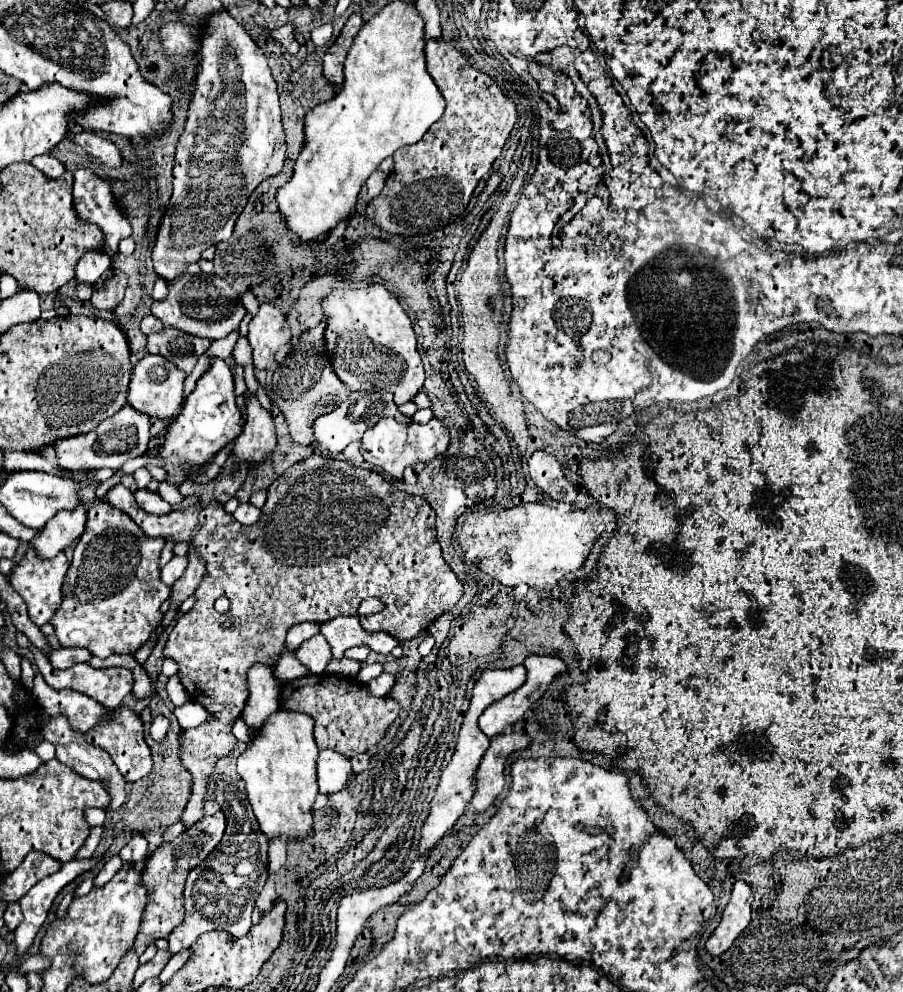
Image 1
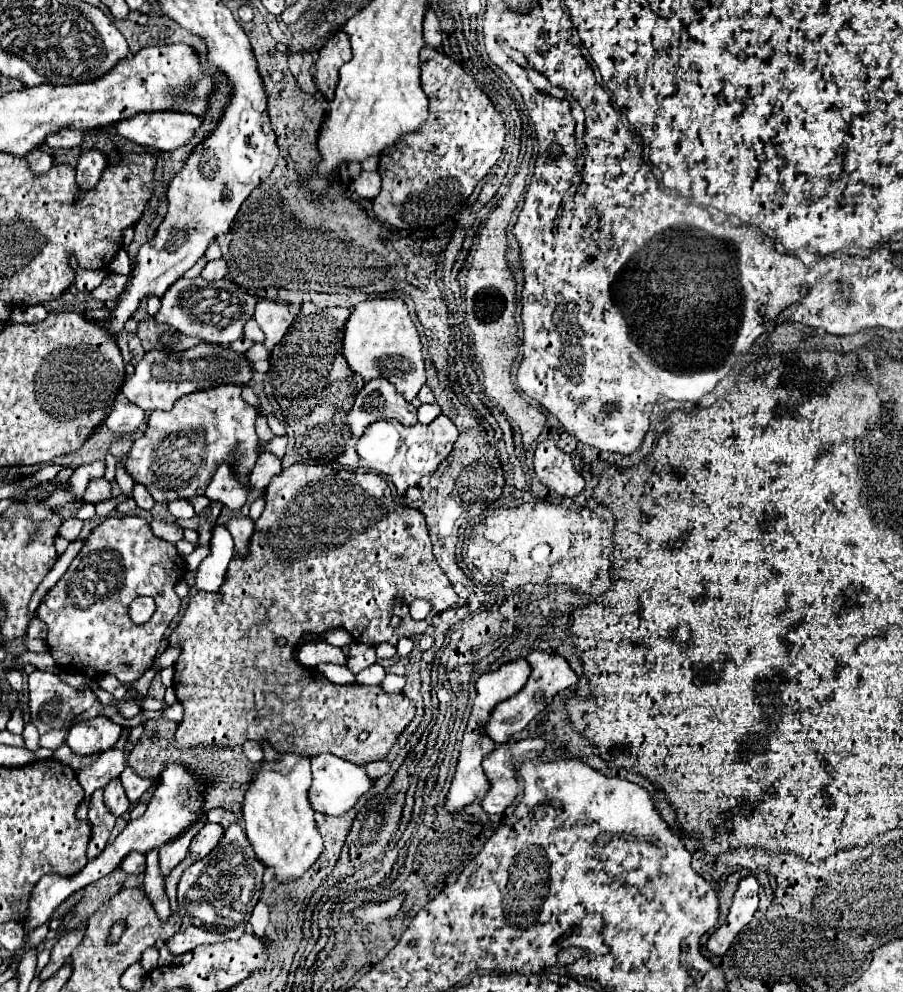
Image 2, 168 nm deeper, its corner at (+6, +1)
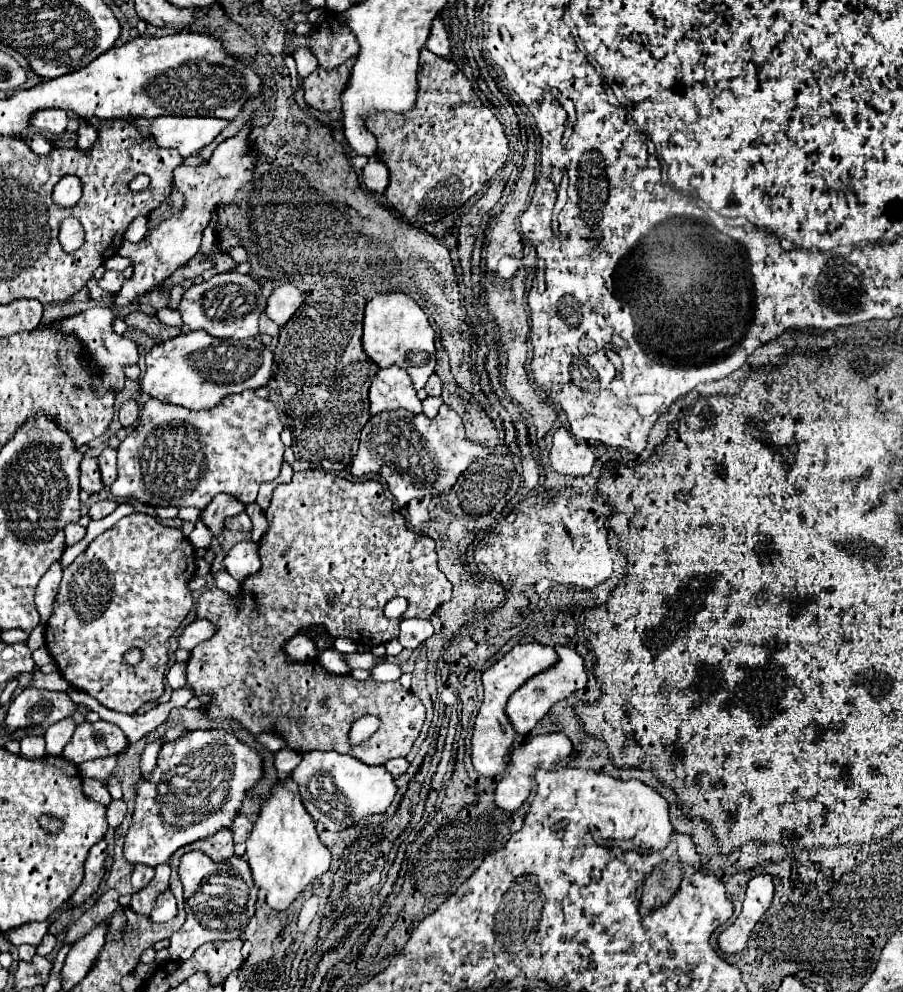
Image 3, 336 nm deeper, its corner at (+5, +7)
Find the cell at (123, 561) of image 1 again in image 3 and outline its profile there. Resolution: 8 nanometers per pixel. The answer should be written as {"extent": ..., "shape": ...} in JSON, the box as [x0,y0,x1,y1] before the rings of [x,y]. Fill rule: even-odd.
{"extent":[44,513,196,713],"shape":[[[132,513],[128,517],[122,517],[112,529],[104,531],[102,535],[98,535],[90,545],[88,549],[78,555],[74,559],[74,563],[66,565],[64,567],[64,575],[62,575],[62,581],[60,581],[60,587],[58,587],[58,593],[54,597],[54,611],[46,623],[46,633],[44,633],[44,639],[46,639],[46,647],[54,659],[54,663],[58,665],[60,673],[66,677],[66,681],[72,685],[72,687],[78,687],[82,691],[86,691],[88,695],[96,697],[104,707],[108,709],[114,709],[114,711],[120,711],[120,713],[136,713],[144,703],[148,701],[156,701],[162,691],[164,691],[164,671],[166,671],[166,663],[168,663],[168,639],[170,635],[178,629],[180,621],[186,617],[186,613],[192,609],[192,595],[190,591],[186,589],[186,583],[196,575],[196,555],[194,555],[194,547],[190,545],[188,537],[176,529],[176,527],[166,527],[166,525],[160,525],[154,517],[146,515],[146,513]],[[132,647],[140,647],[144,651],[144,659],[140,665],[136,667],[126,667],[122,663],[122,655],[132,649]]]}

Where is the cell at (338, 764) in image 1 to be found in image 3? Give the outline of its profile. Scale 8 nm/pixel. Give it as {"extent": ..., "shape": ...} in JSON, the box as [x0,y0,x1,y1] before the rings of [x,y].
{"extent":[292,751,396,831],"shape":[[[336,751],[304,753],[292,777],[300,785],[302,803],[312,819],[320,821],[328,831],[342,831],[362,817],[384,813],[396,795],[396,783],[384,767],[372,767]]]}

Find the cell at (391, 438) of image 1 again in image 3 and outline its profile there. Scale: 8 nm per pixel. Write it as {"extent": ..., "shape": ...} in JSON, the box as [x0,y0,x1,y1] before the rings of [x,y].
{"extent":[352,405,490,507],"shape":[[[442,405],[434,419],[426,415],[412,415],[404,409],[384,411],[370,417],[362,429],[360,447],[352,461],[352,475],[362,477],[366,473],[380,473],[396,497],[398,505],[404,507],[412,499],[422,499],[426,493],[438,495],[450,491],[458,475],[468,469],[474,459],[490,455],[490,449],[476,445],[464,437],[462,419],[454,409]]]}

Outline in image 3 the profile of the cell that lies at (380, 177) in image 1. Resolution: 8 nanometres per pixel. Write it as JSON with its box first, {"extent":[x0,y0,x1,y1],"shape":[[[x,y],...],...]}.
{"extent":[362,157,388,193],"shape":[[[372,157],[368,161],[368,165],[362,169],[362,183],[368,191],[384,193],[384,189],[388,185],[388,169],[378,157]]]}

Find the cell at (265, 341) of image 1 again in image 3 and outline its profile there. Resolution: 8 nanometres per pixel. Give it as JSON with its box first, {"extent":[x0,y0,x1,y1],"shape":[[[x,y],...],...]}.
{"extent":[266,285,304,327],"shape":[[[280,285],[278,289],[272,291],[266,303],[266,315],[272,319],[278,327],[284,327],[286,321],[296,313],[296,309],[302,305],[304,293],[298,291],[294,285]]]}

